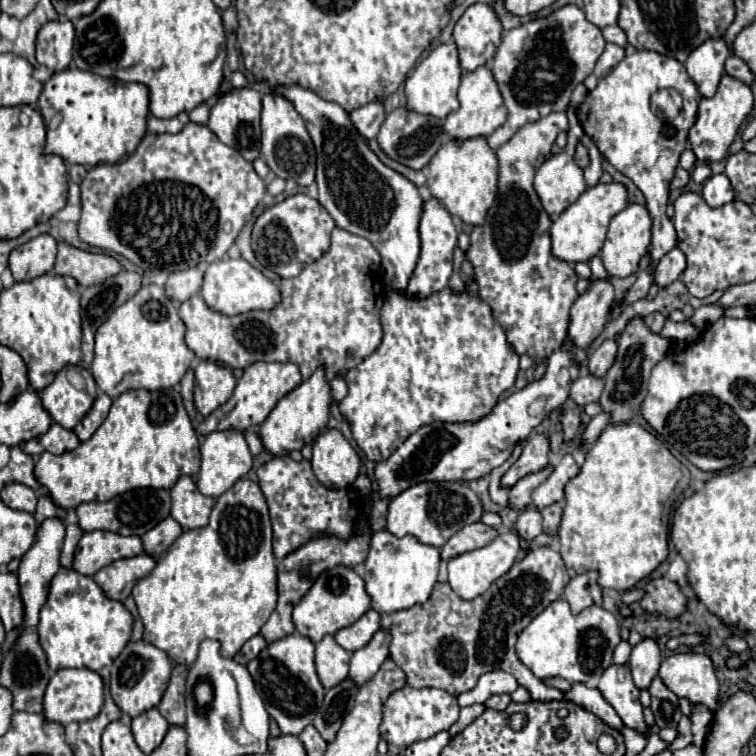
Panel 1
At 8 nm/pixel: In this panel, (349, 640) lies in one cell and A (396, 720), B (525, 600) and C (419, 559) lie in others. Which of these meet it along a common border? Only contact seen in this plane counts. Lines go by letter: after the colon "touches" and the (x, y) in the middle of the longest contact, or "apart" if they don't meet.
A: apart
B: touches (379, 621)
C: touches (375, 610)

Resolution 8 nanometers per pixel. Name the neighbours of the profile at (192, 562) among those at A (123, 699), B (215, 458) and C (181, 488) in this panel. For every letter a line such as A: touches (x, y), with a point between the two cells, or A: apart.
A: touches (160, 650)
B: touches (231, 486)
C: touches (208, 520)

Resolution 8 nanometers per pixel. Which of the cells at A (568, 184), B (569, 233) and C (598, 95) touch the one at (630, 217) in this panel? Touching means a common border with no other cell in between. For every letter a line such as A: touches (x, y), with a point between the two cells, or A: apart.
A: apart
B: touches (608, 225)
C: touches (651, 226)

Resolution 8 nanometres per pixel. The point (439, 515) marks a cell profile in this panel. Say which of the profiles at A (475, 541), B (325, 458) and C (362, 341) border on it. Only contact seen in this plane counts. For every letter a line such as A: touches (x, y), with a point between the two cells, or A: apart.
A: touches (459, 530)
B: apart
C: apart

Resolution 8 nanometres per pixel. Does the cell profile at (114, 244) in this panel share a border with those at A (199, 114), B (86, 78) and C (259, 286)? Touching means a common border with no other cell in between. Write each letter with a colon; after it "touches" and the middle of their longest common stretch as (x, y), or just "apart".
A: touches (198, 123)
B: touches (123, 158)
C: touches (215, 260)

